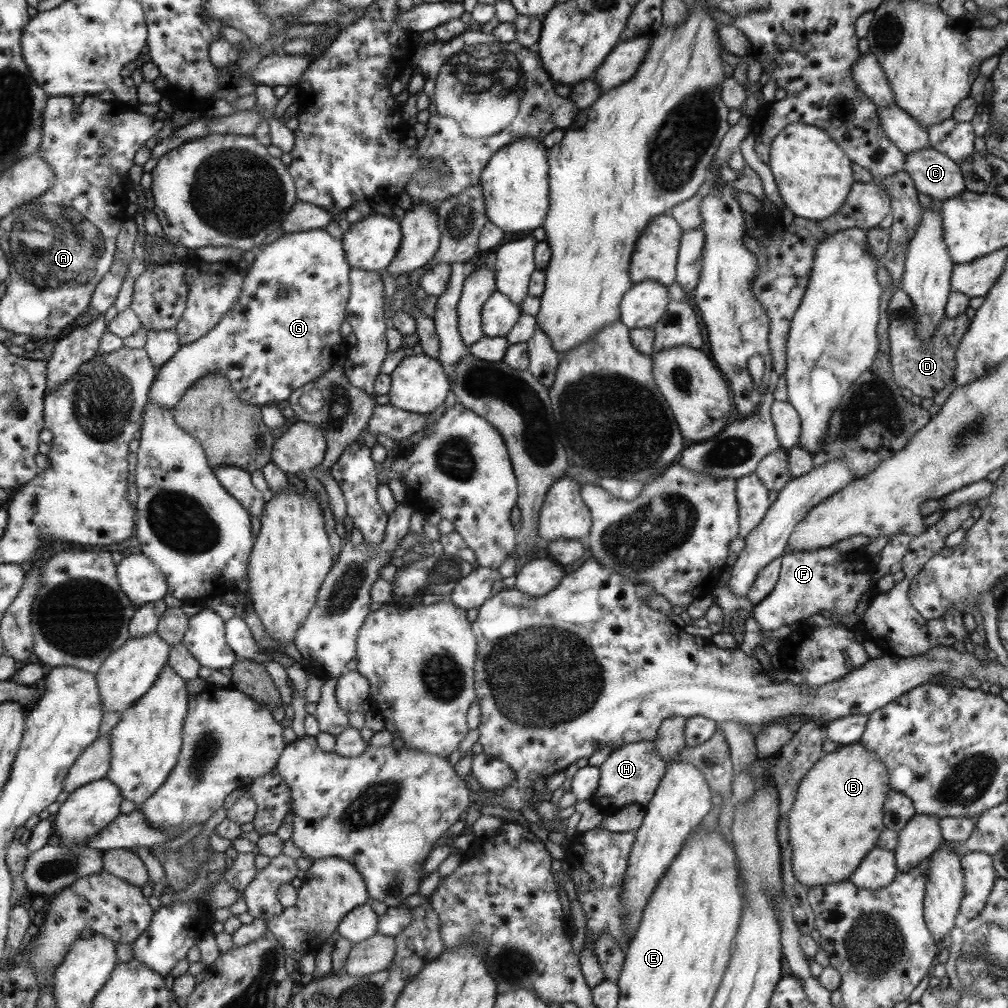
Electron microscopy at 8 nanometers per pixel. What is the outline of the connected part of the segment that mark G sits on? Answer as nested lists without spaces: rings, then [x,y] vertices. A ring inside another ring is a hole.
[[[326,229],[283,234],[264,249],[257,250],[255,261],[247,266],[247,283],[235,308],[224,315],[206,336],[181,346],[173,358],[158,369],[150,400],[160,407],[174,410],[192,383],[208,374],[222,373],[247,404],[264,407],[289,401],[292,392],[312,384],[336,363],[343,364],[353,351],[340,336],[340,326],[347,320],[347,304],[351,296],[351,269],[343,241],[330,235]]]

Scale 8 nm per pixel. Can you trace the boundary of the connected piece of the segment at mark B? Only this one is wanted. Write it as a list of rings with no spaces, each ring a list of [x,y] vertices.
[[[852,743],[829,752],[807,772],[799,782],[795,801],[789,814],[789,843],[794,848],[794,876],[800,884],[808,887],[820,884],[832,884],[850,880],[859,869],[863,859],[870,854],[879,842],[879,836],[886,830],[883,823],[886,814],[887,794],[891,791],[890,773],[887,765],[880,760],[876,752],[865,745]]]

